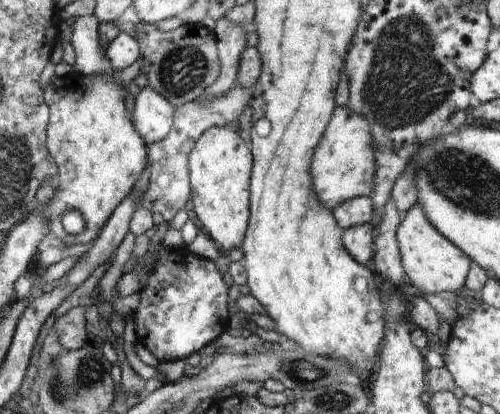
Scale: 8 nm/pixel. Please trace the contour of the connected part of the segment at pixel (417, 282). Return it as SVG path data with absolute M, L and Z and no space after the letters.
M413 205L406 212L397 229L396 239L406 282L411 290L424 296L456 292L465 285L467 271L471 269L470 258L431 225L421 205Z

